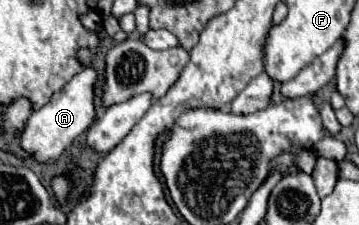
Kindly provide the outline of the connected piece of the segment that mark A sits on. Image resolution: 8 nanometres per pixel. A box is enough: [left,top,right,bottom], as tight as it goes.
[21,66,97,162]

